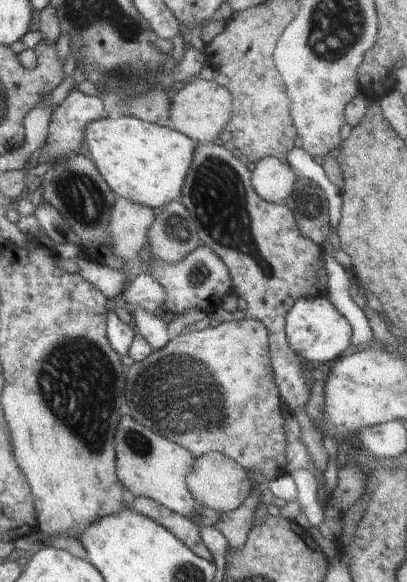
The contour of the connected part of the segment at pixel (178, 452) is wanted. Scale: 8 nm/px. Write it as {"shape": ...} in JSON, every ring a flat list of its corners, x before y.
{"shape":[[122,417,122,419,120,419,120,423,117,425,115,435,116,439,114,439,114,445,116,454,116,475,117,478,121,481,121,484,126,487,126,489,132,491,135,496,142,496,145,498,153,499,161,506,164,506,166,509,179,513,184,517,189,517,192,521,195,522,195,519,192,518,192,511,194,511,196,508,199,508,201,511,203,511,204,507,193,497,190,491,188,491,188,488,186,487,186,476,193,470,193,465,195,464,196,458,194,458,193,455,187,449,184,449,180,444,174,443,165,437,159,436,157,433,151,432,150,429,144,429,144,427,142,427,142,425,138,425,138,423,136,423,132,417]]}

